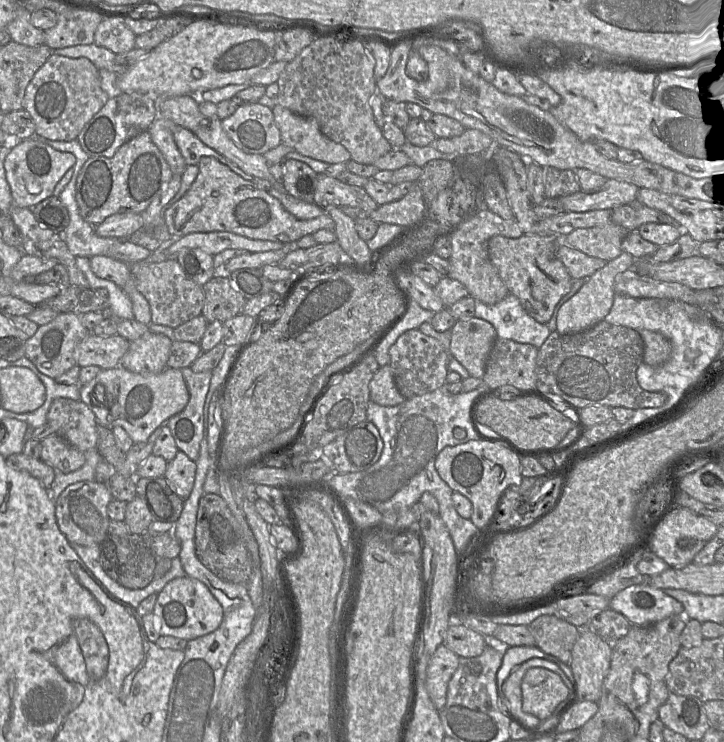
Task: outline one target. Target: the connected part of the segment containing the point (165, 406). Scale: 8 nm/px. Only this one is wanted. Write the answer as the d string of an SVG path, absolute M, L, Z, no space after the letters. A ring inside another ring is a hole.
M122 366L102 369L91 381L79 386L81 401L94 413L97 424L109 429L122 427L133 443L147 440L155 429L181 412L189 401L189 392L181 369L169 367L158 374L133 373ZM97 384L103 386L100 394L106 398L104 406L93 402L93 390Z

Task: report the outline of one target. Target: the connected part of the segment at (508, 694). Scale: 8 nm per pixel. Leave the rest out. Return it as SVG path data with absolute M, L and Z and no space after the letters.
M531 658L511 672L502 686L503 698L509 703L511 712L530 726L540 724L541 719L533 714L526 713L521 708L521 683L527 670L533 667L546 668L558 674L569 688L569 680L564 671L556 663L543 658Z

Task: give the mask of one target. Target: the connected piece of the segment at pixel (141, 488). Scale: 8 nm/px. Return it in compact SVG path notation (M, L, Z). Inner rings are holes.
M165 477L136 478L136 495L148 506L153 522L175 523L183 510L181 499Z

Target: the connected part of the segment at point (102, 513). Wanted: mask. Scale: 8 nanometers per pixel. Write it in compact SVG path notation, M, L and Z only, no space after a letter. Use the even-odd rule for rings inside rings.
M95 480L79 481L67 486L55 500L55 516L60 531L70 544L81 546L97 545L108 535L110 519L108 504L113 500L105 482Z

